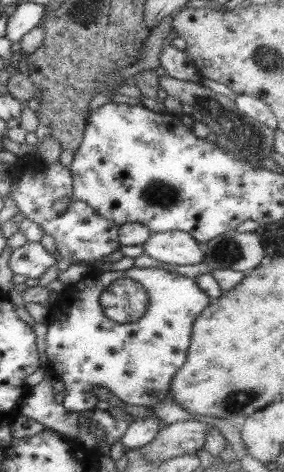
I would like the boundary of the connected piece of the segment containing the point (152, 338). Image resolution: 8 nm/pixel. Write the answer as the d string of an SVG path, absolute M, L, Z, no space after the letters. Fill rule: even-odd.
M132 267L126 271L93 270L80 281L66 285L59 296L60 299L52 307L46 325L45 354L48 368L56 373L64 384L64 398L61 404L68 412L94 409L94 404L97 402L92 392L94 387L105 387L126 405L143 405L150 409L166 395L170 395L169 387L173 375L186 359L193 321L212 300L196 287L194 279L154 267L146 269ZM122 277L137 281L148 294L148 305L144 315L138 321L128 324L110 321L103 314L99 304L99 298L105 294L107 285Z

